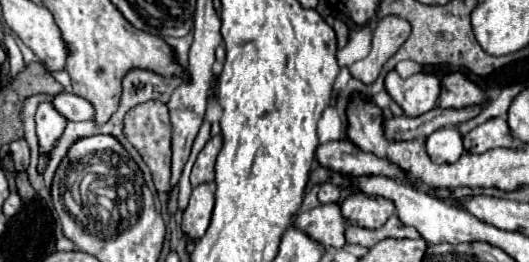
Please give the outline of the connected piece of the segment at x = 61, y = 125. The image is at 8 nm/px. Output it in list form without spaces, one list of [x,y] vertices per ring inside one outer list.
[[[47,100],[47,102],[39,104],[35,122],[37,122],[37,138],[39,138],[39,164],[37,164],[37,172],[43,174],[47,170],[49,156],[51,156],[57,140],[63,136],[67,120]]]

